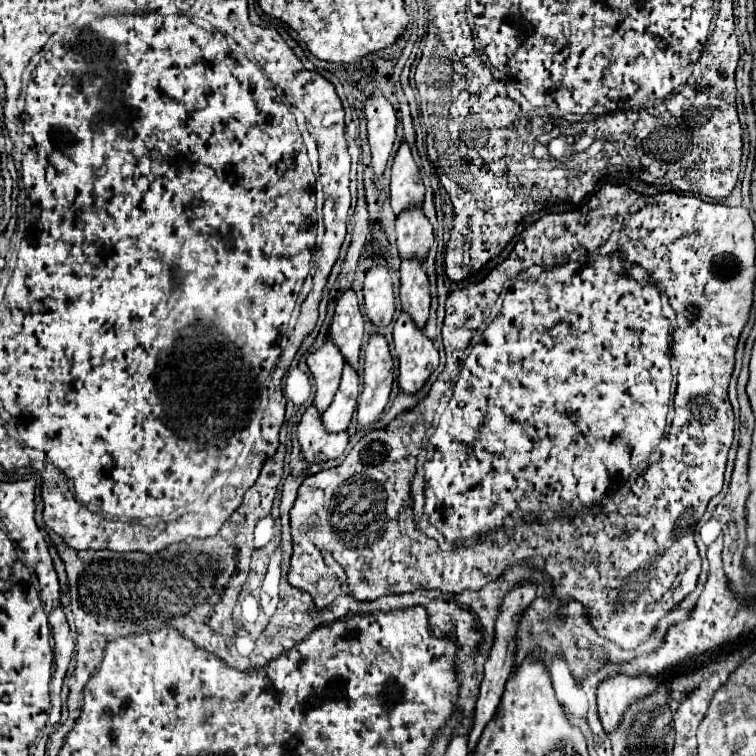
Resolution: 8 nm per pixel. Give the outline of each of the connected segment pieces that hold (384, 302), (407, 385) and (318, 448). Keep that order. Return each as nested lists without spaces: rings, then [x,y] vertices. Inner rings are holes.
[[[372,267],[366,273],[364,281],[364,313],[376,327],[390,325],[396,303],[394,303],[394,287],[390,281],[390,273],[386,267]]]
[[[400,313],[394,323],[394,349],[398,355],[398,385],[406,395],[414,395],[428,381],[430,373],[438,367],[438,349],[424,335],[422,329],[412,325],[412,319]]]
[[[312,405],[302,415],[296,429],[296,439],[300,443],[300,453],[308,463],[324,463],[336,459],[344,453],[348,445],[348,433],[324,433],[320,429],[320,417],[312,413]]]

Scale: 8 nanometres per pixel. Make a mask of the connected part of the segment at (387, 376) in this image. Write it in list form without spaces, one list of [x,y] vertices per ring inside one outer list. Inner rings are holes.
[[[372,335],[364,351],[364,389],[356,409],[360,425],[372,425],[384,411],[394,381],[390,347],[382,335]]]

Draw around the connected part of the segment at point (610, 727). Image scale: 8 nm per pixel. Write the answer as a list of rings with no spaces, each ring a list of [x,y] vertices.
[[[616,673],[606,677],[596,689],[598,713],[604,731],[612,733],[622,721],[626,707],[650,693],[652,689],[656,689],[656,681],[652,681],[650,675]]]

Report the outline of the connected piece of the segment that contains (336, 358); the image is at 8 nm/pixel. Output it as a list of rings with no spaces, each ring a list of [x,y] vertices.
[[[328,339],[314,355],[308,355],[308,369],[316,387],[314,407],[318,409],[318,413],[324,413],[334,399],[334,393],[340,385],[342,365],[344,359],[340,357],[340,351]]]

